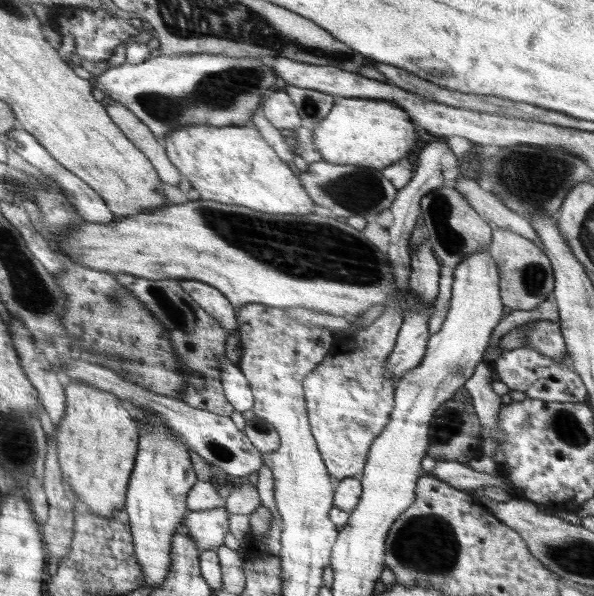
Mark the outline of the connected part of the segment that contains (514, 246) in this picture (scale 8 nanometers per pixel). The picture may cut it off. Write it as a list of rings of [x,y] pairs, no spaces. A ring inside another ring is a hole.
[[[496,229],[492,233],[490,256],[500,269],[500,289],[502,299],[508,310],[532,311],[546,299],[546,295],[556,286],[556,277],[552,275],[550,261],[541,248],[517,232]]]

